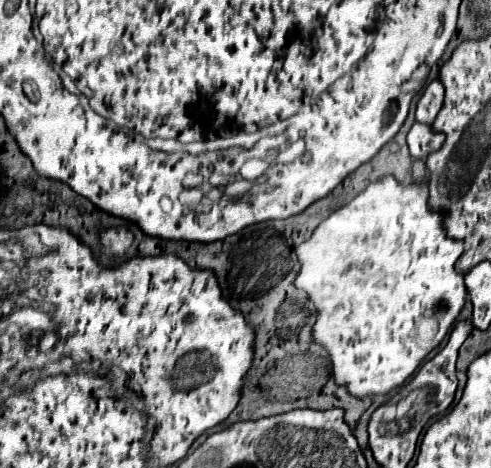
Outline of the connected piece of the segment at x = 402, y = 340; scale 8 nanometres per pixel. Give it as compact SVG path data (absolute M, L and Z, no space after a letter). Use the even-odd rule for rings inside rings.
M392 176L372 182L356 200L326 218L312 238L295 250L302 264L296 288L306 290L318 308L318 320L312 332L314 342L328 350L334 380L348 386L350 394L358 398L388 394L402 386L424 356L442 342L468 300L464 274L454 270L462 254L462 242L450 240L442 228L442 214L426 208L428 198L424 188L424 182L420 186L402 186ZM432 324L434 334L428 336L426 332L432 330Z

